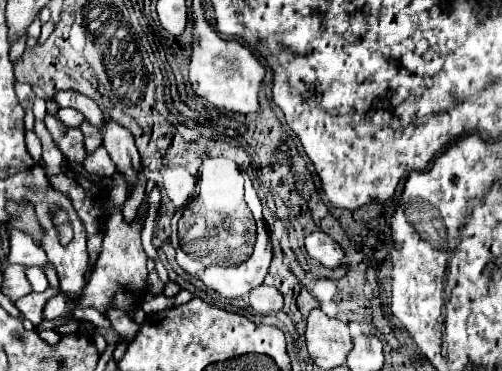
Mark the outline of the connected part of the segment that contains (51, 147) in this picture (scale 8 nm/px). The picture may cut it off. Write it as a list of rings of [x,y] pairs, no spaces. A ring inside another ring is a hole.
[[[37,120],[35,122],[35,134],[41,138],[41,144],[43,144],[43,162],[45,162],[45,174],[47,176],[53,176],[53,174],[59,174],[61,168],[63,168],[63,162],[65,162],[65,156],[63,152],[59,150],[59,146],[55,144],[53,136],[49,134],[47,126]]]

